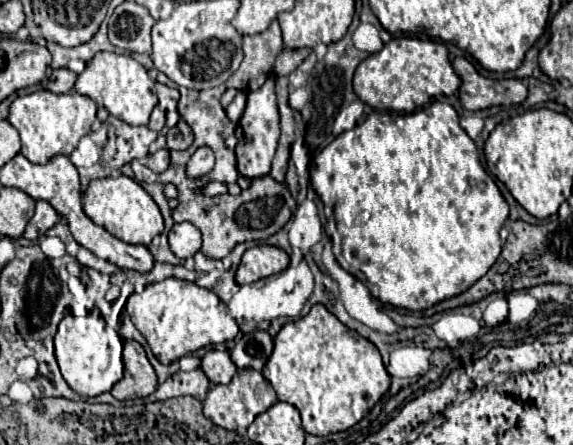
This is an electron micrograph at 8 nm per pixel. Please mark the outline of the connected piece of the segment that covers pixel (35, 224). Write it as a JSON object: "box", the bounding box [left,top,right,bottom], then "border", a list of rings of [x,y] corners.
{"box":[24,201,60,241],"border":[[[36,201],[36,213],[28,221],[24,237],[30,239],[30,241],[36,241],[40,235],[44,235],[48,229],[52,229],[58,219],[60,219],[60,215],[50,207],[50,203]]]}

